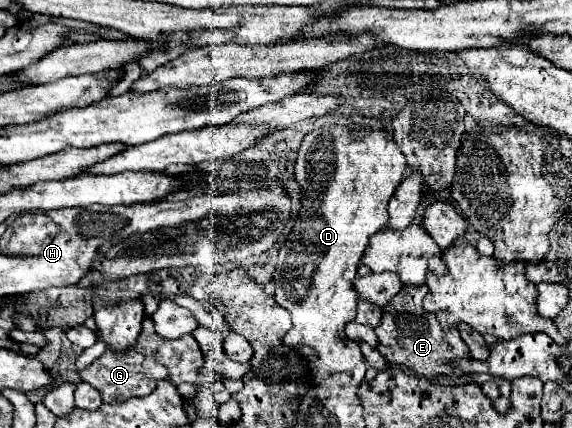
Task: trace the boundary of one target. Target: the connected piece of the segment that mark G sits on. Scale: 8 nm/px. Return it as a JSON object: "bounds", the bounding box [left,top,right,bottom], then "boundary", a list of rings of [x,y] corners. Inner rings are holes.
{"bounds":[78,317,225,403],"boundary":[[[146,317],[142,321],[142,331],[138,335],[138,341],[132,345],[132,349],[126,351],[114,351],[106,349],[102,357],[94,359],[92,365],[86,369],[80,369],[78,375],[82,381],[90,383],[102,393],[104,403],[114,401],[126,401],[130,397],[144,397],[154,391],[154,385],[162,379],[168,379],[172,385],[180,383],[216,383],[224,382],[225,378],[214,372],[201,374],[198,369],[204,365],[204,353],[200,343],[192,337],[180,337],[180,339],[164,339],[154,331],[154,321]]]}

